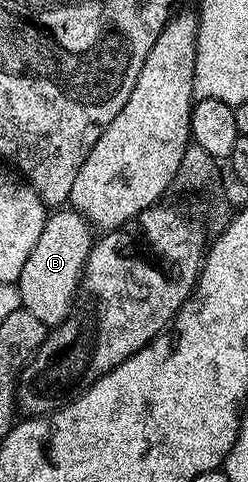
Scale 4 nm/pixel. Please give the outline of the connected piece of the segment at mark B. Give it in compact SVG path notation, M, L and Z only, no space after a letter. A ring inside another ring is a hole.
M74 209L52 210L41 229L41 237L37 237L37 245L33 245L33 253L25 260L25 269L21 269L17 286L22 310L33 313L49 329L64 323L76 302L92 246L93 228L85 216Z

